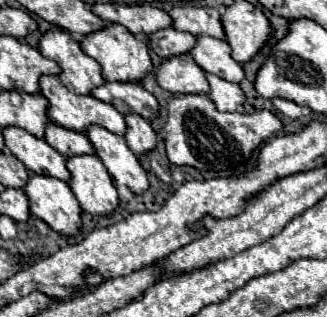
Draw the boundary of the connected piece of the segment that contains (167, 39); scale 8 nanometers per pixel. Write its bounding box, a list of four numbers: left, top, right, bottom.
[149,28,197,58]

